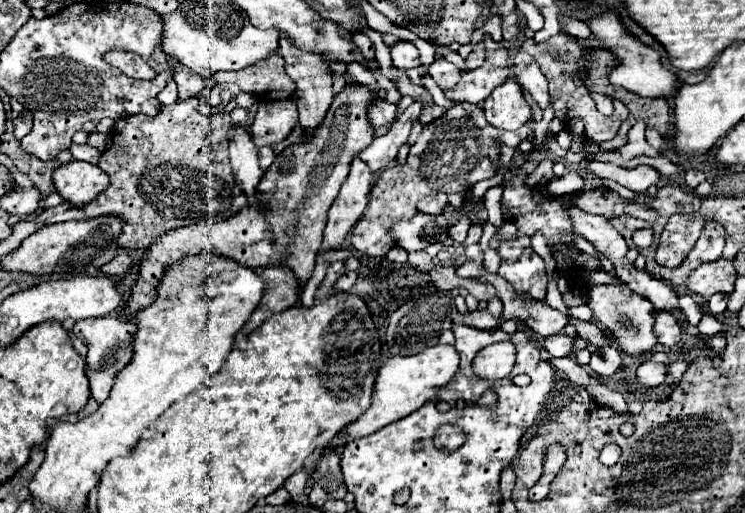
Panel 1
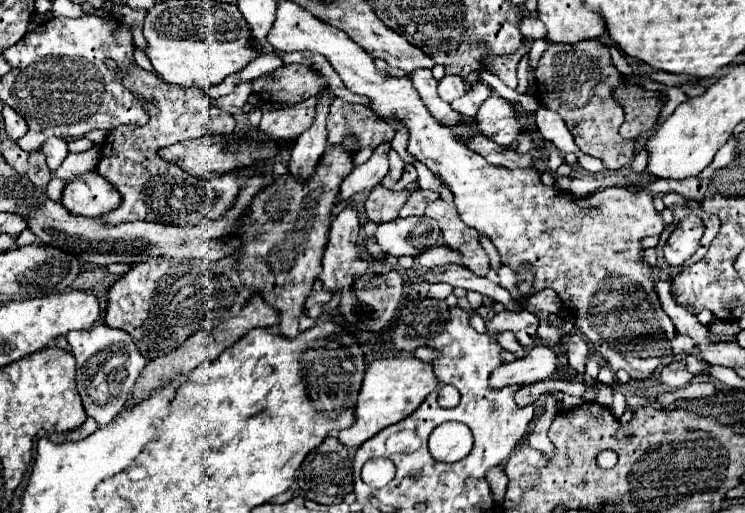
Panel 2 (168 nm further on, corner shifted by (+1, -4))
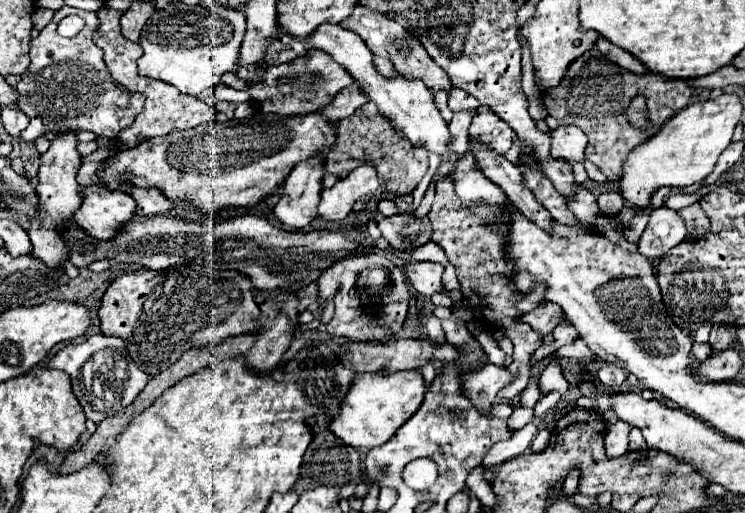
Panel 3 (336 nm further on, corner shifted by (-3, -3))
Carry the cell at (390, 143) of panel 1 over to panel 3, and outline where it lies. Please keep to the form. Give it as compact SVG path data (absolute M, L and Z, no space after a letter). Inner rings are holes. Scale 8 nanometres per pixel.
M365 162L353 172L349 172L345 178L337 180L333 188L323 188L319 202L319 216L331 222L343 220L361 196L379 188L381 178L377 176L377 168L373 166L373 162Z

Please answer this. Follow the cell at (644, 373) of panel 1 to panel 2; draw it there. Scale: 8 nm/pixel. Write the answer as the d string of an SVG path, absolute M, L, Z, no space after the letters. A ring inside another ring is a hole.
M679 359L679 361L673 361L671 365L663 367L661 373L659 373L659 381L663 383L665 389L669 391L675 391L679 387L685 387L695 375L687 371L687 363L685 359Z

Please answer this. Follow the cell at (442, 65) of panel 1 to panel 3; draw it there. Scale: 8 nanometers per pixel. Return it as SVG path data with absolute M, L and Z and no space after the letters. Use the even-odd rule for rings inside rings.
M453 88L449 92L449 108L453 112L457 112L457 110L471 110L471 108L479 108L479 106L481 104L477 102L477 98L473 98L471 94L467 94L461 88Z

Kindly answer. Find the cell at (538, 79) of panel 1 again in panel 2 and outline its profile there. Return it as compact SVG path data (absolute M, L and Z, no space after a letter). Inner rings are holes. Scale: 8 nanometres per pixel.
M539 105L535 119L537 119L539 133L541 133L543 139L551 141L563 153L577 153L577 145L573 143L573 135L567 131L561 115L557 115L555 111L549 111L543 105Z

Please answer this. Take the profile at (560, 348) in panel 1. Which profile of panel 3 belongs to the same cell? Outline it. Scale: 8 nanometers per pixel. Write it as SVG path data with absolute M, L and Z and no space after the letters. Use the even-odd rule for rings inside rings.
M485 364L469 382L465 384L465 390L469 390L469 398L481 406L481 410L489 410L489 406L495 402L495 396L499 390L509 386L517 376L511 374L505 366L495 366L495 364Z

